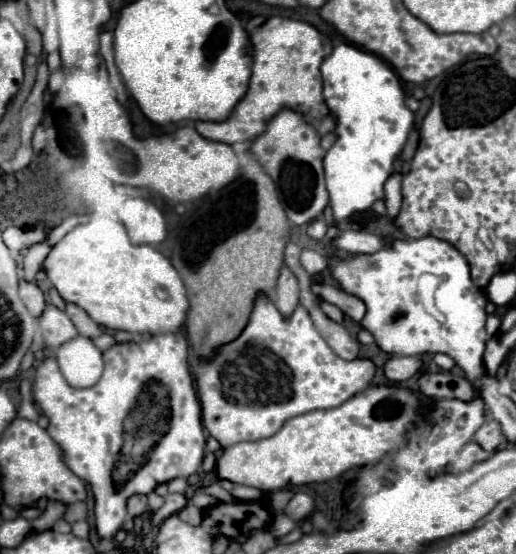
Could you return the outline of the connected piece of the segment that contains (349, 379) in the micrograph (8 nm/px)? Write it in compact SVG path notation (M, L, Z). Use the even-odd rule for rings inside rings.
M260 294L256 298L250 322L240 334L240 338L222 346L210 362L202 362L196 368L192 368L192 374L198 380L202 422L210 432L210 436L214 436L222 444L222 448L228 448L238 442L268 438L276 434L282 428L282 424L294 416L312 410L336 408L344 404L348 398L370 386L376 374L376 364L368 358L344 360L336 356L332 348L328 348L326 340L316 332L312 318L304 306L298 306L292 318L284 320L276 310L274 302L268 296Z

